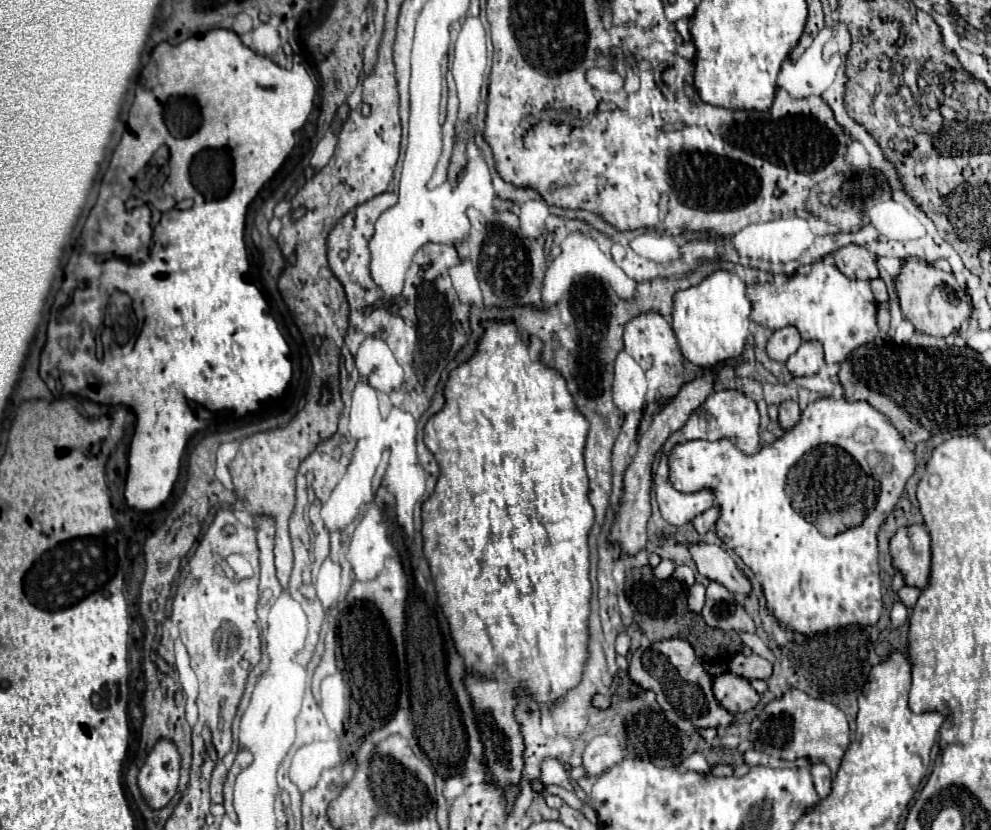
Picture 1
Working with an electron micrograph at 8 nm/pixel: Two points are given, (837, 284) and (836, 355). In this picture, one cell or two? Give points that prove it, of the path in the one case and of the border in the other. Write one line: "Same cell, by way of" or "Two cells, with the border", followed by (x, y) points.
Same cell, by way of (834, 329), (834, 348)

